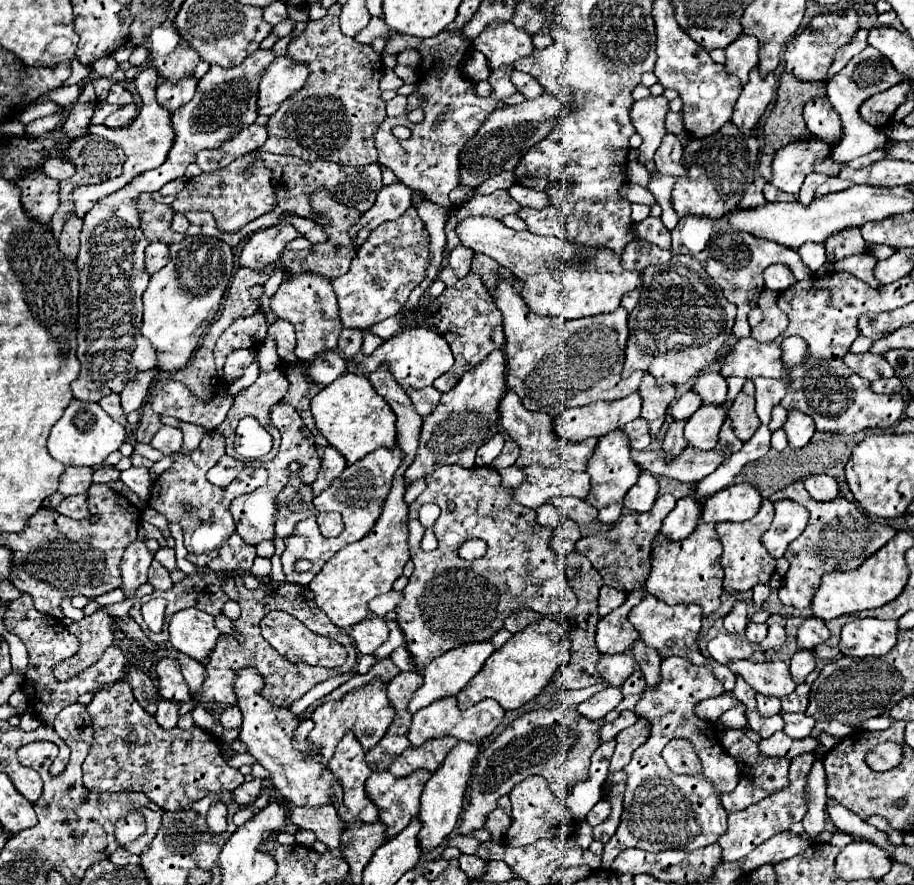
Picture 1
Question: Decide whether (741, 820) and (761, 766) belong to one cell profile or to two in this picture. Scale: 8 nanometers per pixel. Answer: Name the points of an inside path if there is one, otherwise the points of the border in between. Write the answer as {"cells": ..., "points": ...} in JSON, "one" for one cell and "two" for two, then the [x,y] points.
{"cells":"two","points":[[729,814],[747,809],[750,805],[764,800],[766,797],[771,796],[772,793],[788,785],[787,776],[791,760]]}

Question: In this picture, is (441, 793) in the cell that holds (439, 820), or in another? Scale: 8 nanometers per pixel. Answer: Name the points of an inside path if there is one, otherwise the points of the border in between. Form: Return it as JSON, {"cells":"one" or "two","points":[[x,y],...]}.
{"cells":"one","points":[[440,807]]}

